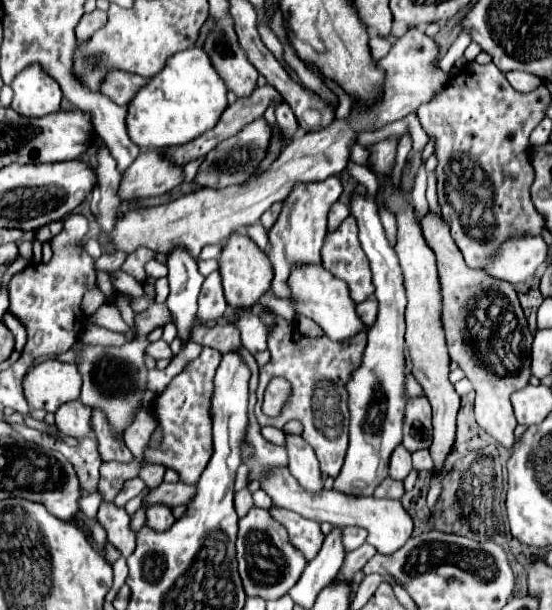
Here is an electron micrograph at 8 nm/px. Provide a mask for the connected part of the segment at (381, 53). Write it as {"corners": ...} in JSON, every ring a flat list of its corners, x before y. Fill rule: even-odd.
{"corners":[[375,36,370,38,369,46,373,59,378,61,387,55,392,47,392,43,388,38]]}

